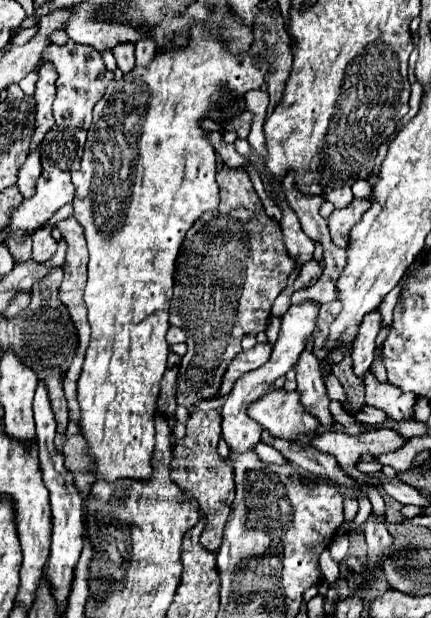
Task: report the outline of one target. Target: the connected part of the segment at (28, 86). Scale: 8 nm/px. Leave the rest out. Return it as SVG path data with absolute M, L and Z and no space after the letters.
M32 71L30 72L21 82L19 82L19 86L25 95L33 96L35 92L35 85L39 78L38 72Z

